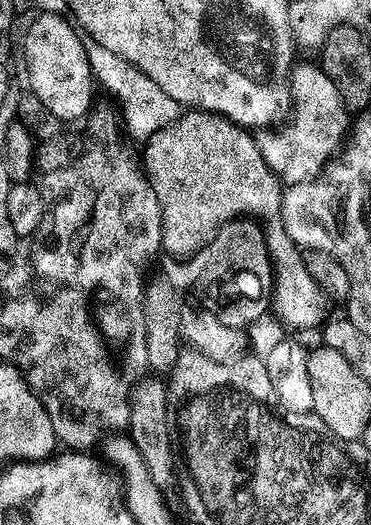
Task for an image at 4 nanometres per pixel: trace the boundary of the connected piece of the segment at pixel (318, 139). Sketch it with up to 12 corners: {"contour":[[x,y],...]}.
{"contour":[[320,65],[289,71],[293,115],[256,135],[284,185],[309,181],[351,116]]}

